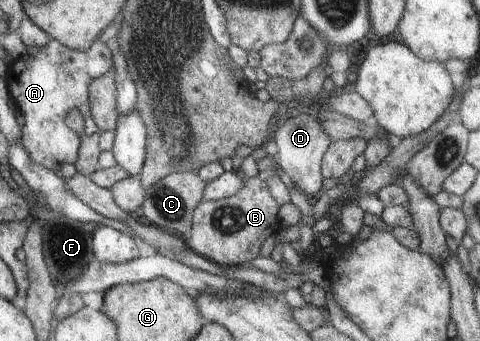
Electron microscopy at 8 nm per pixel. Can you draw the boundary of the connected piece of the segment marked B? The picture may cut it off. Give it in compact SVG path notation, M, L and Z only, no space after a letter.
M260 177L244 178L244 185L235 193L235 196L225 197L218 201L202 200L193 212L190 219L193 230L191 237L186 240L189 250L197 253L211 262L217 262L222 267L235 266L255 258L261 250L261 244L273 234L281 230L278 219L280 204L270 193L268 182Z

